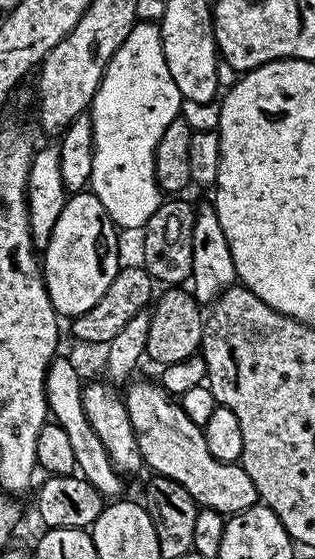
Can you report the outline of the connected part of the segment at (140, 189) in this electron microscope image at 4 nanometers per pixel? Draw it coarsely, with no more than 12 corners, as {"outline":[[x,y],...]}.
{"outline":[[138,22],[88,111],[89,189],[141,231],[164,201],[156,144],[184,95]]}

